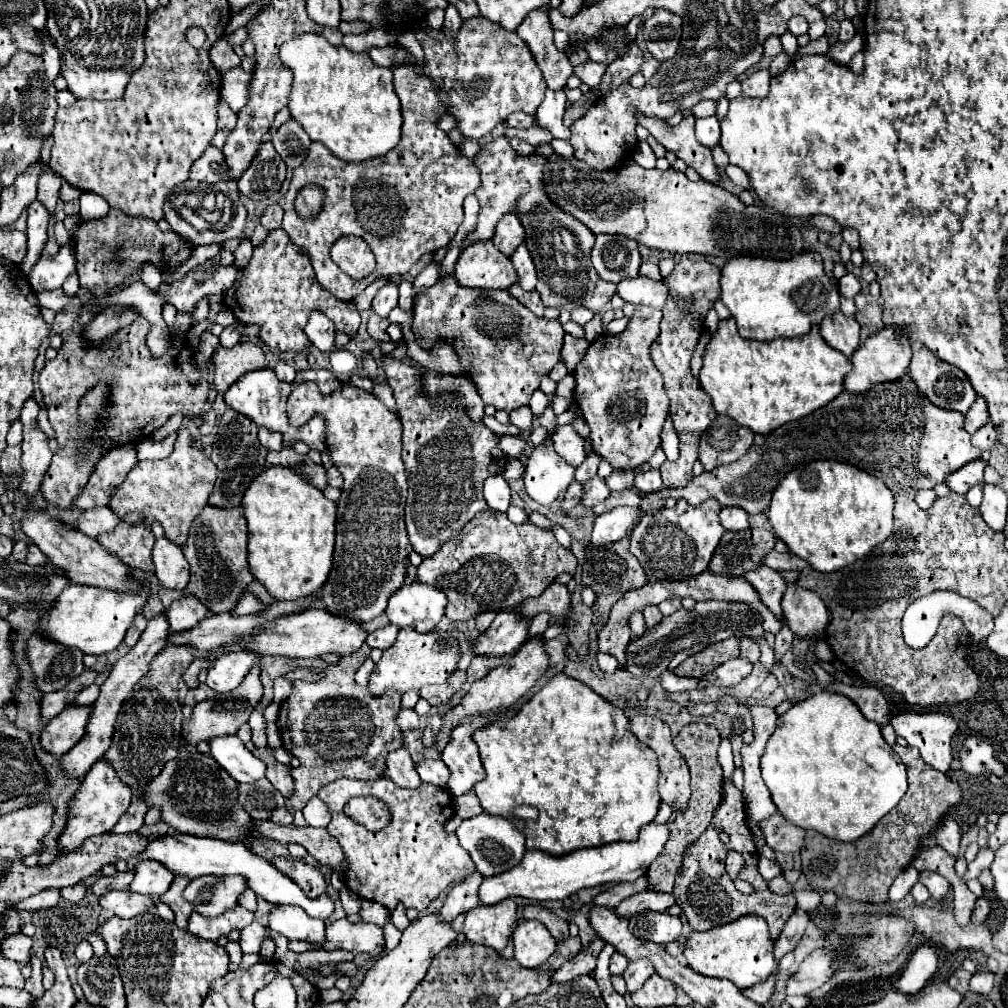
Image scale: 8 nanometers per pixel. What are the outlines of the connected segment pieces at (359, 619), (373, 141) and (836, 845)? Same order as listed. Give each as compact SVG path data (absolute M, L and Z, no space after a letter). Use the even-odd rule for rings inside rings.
M300 383L288 397L286 405L288 421L292 427L304 425L312 415L322 415L326 421L326 449L332 455L336 469L344 477L342 495L338 499L336 511L336 545L330 575L320 589L318 599L324 609L332 615L352 619L358 625L372 621L382 615L388 599L406 583L406 561L408 561L408 535L404 525L404 505L408 493L408 481L402 461L402 421L396 413L392 413L382 401L378 401L372 393L342 385L332 395L324 397L316 389L316 383Z
M306 33L302 37L294 37L280 47L282 65L288 67L294 75L292 91L288 99L290 115L304 127L312 141L324 143L338 159L360 163L366 159L374 159L386 155L400 141L402 113L400 99L392 85L392 69L378 67L368 57L368 53L356 53L346 49L344 45L330 45L324 37L314 33Z
M896 743L894 751L908 769L908 791L902 801L890 811L890 815L882 817L868 835L860 837L854 843L842 843L834 839L824 839L816 831L806 831L804 847L800 851L802 873L816 891L832 891L838 897L852 901L876 905L886 903L892 881L904 867L910 865L910 859L918 851L922 835L932 833L940 819L946 815L946 811L952 805L960 803L960 785L948 775L934 771L930 765L926 765L916 747L902 747Z

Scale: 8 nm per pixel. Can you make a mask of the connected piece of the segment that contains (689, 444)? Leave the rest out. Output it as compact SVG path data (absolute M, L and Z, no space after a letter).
M674 267L674 271L664 277L668 285L668 299L662 307L664 319L660 323L660 335L652 343L652 359L658 371L664 377L666 393L670 395L670 419L674 431L680 437L680 459L670 463L666 461L660 467L662 481L666 487L686 487L692 481L692 465L698 459L698 443L702 431L716 417L716 411L710 403L710 397L702 391L700 383L690 373L690 359L698 345L698 339L704 331L704 319L720 297L720 269L718 267Z

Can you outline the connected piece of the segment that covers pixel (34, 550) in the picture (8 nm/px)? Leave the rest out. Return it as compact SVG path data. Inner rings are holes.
M30 545L30 551L28 551L28 557L26 557L26 563L28 565L44 565L44 563L48 563L48 557L36 547L36 545Z

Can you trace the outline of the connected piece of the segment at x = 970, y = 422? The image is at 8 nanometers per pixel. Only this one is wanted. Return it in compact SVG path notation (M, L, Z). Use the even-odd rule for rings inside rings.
M978 397L978 399L972 403L972 407L968 409L968 413L966 413L964 417L966 417L964 429L966 429L970 435L976 433L976 431L988 421L988 415L986 415L986 401L984 401L982 397Z

